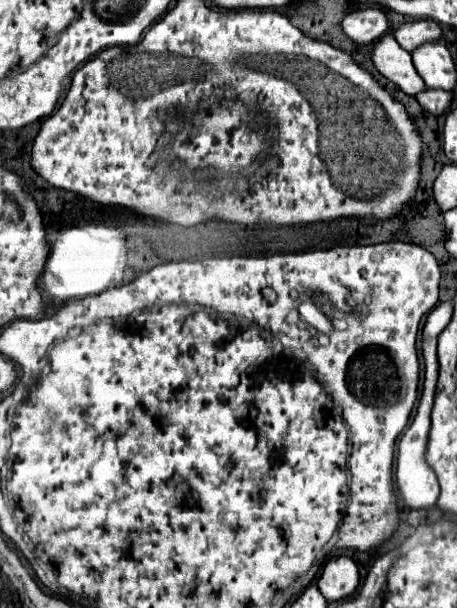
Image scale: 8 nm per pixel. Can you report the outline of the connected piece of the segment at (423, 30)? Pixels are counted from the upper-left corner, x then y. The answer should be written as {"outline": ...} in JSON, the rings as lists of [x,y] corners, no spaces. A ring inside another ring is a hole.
{"outline":[[[417,20],[417,22],[409,22],[405,26],[401,26],[395,32],[397,42],[401,44],[401,48],[405,48],[407,52],[417,50],[423,44],[429,42],[441,42],[441,26],[433,20]]]}

